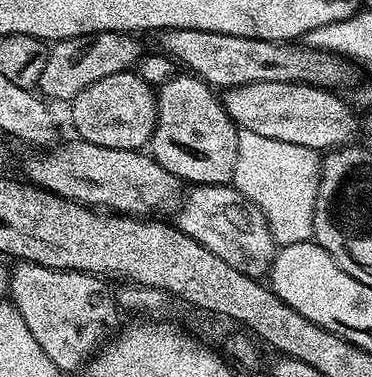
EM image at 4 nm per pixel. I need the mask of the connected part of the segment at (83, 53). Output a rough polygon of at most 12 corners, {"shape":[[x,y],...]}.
{"shape":[[92,32],[56,41],[40,95],[72,102],[132,69],[136,35]]}

